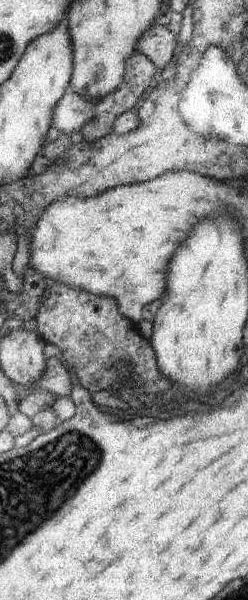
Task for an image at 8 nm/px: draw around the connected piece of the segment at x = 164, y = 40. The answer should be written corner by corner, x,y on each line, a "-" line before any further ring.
153,23
139,38
135,49
136,53
144,55
160,73
175,59
173,55
175,47
176,40
173,33
165,25

